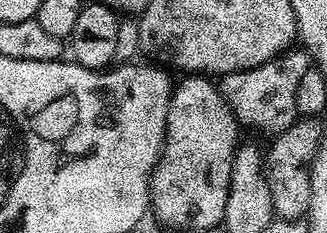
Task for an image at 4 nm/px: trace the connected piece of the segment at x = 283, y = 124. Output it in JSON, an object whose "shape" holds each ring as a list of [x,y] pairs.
{"shape":[[[293,46],[257,67],[229,72],[220,77],[221,97],[227,102],[237,119],[238,125],[258,128],[261,132],[276,134],[287,130],[299,119],[295,106],[295,90],[299,88],[299,78],[307,74],[311,66],[308,52],[301,46]]]}

